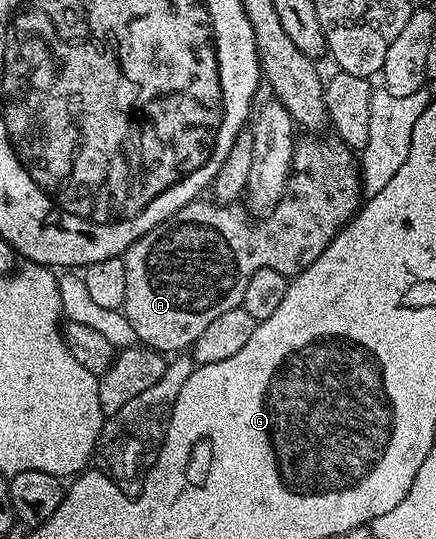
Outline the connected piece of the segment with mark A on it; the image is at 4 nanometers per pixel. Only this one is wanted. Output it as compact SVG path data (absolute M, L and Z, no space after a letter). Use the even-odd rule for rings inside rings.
M305 136L301 138L293 147L292 173L286 181L286 190L282 194L282 198L268 216L262 217L253 223L254 219L244 205L241 204L222 204L216 200L198 200L187 204L183 208L179 208L179 212L175 212L167 220L160 222L155 228L148 230L143 237L135 240L135 244L131 244L129 249L125 251L123 257L125 267L127 268L127 296L123 313L127 316L127 320L131 320L131 328L135 328L135 336L138 343L142 346L149 346L153 350L159 350L166 356L176 355L178 352L185 352L192 347L195 340L199 340L199 336L203 336L203 332L207 328L207 324L212 324L219 316L223 316L223 312L231 312L231 308L241 305L243 300L243 291L247 288L247 280L251 280L251 276L255 272L259 272L259 268L275 268L275 272L286 276L296 276L301 274L308 266L315 264L315 260L319 260L319 256L323 256L323 252L331 244L331 240L337 235L341 227L354 217L358 208L362 205L362 177L359 158L354 151L350 150L346 142L342 142L336 136L328 136L329 138L313 138L317 136Z

